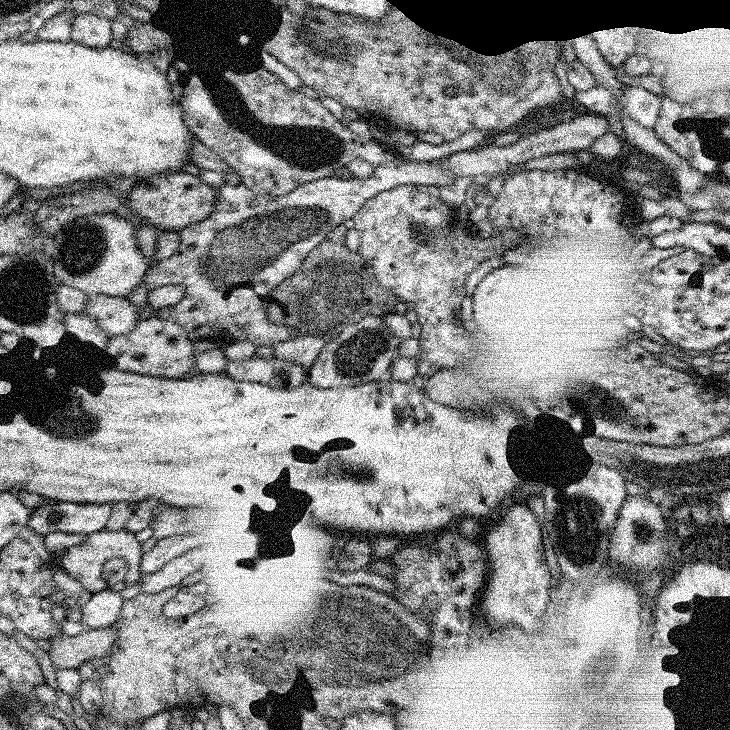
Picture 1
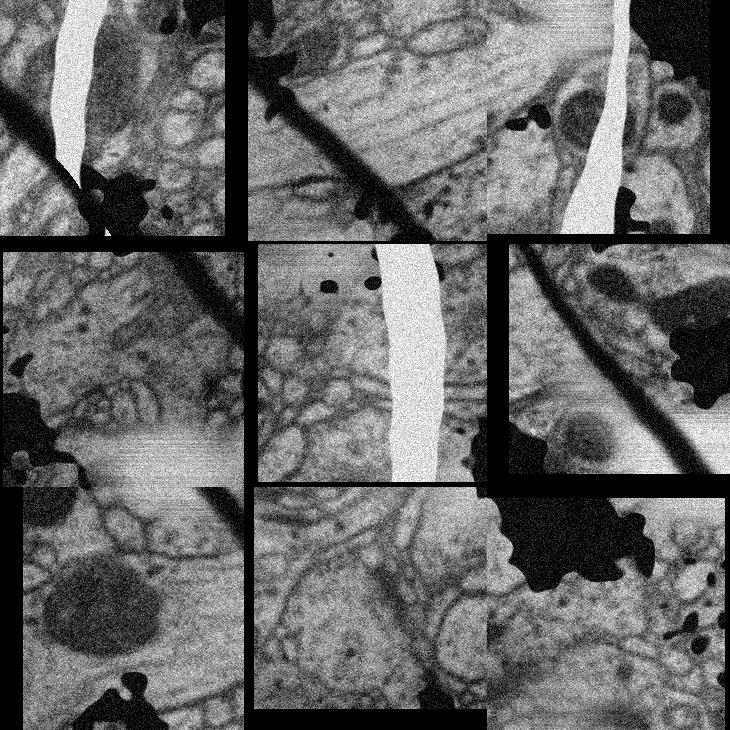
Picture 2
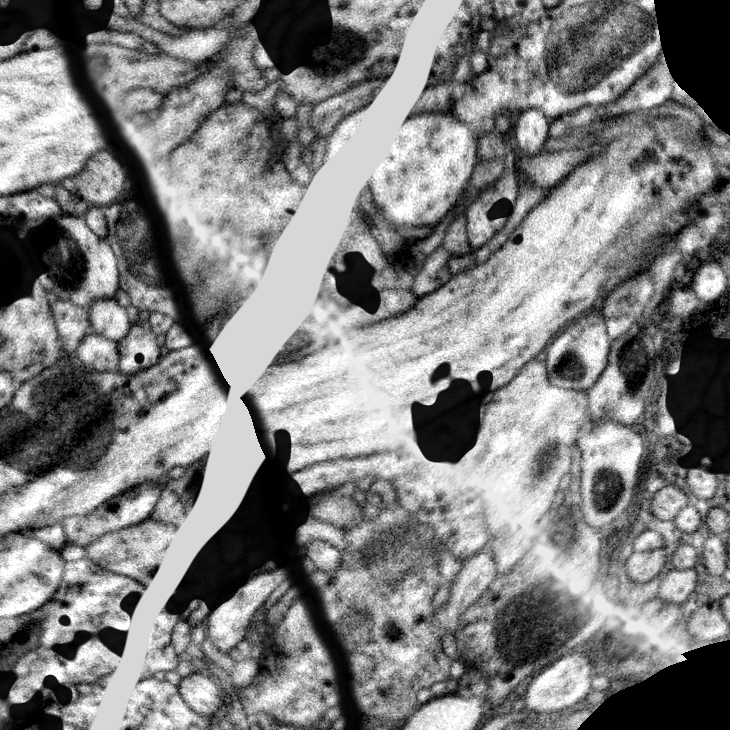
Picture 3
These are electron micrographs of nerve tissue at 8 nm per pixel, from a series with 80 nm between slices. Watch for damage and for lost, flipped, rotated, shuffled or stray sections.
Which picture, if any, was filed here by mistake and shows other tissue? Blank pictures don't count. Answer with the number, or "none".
none

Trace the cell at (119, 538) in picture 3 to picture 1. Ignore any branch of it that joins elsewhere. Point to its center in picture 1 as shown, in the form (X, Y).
(86, 561)

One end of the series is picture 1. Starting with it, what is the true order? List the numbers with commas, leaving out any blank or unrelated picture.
1, 2, 3

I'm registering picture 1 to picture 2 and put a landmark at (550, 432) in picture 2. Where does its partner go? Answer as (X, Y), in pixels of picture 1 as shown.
(54, 237)

